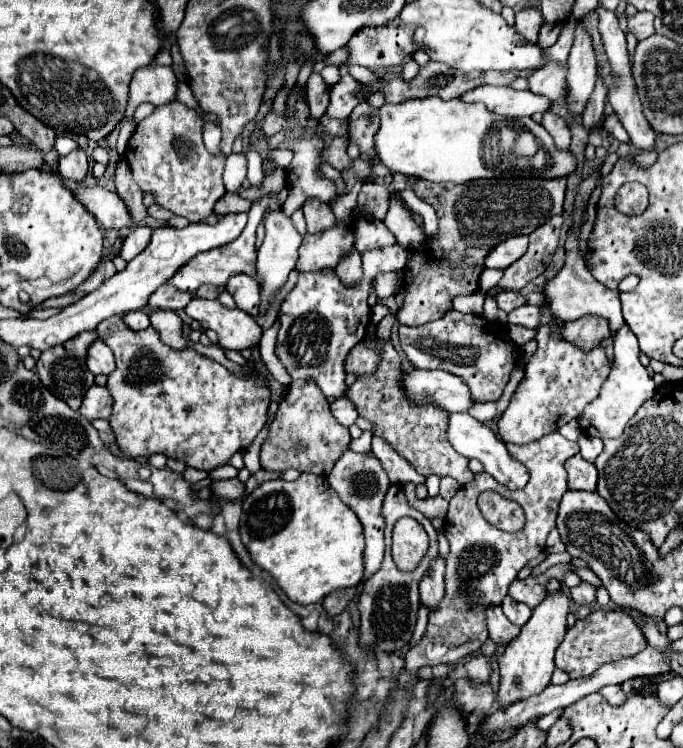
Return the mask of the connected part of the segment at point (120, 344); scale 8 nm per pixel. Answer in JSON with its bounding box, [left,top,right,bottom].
[97,315,269,471]

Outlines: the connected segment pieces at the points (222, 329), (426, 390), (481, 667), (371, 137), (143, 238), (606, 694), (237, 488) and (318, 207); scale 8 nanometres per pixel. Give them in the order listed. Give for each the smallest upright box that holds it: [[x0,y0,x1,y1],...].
[[185,297,263,349],[403,371,475,413],[465,657,491,679],[347,117,379,161],[121,227,153,261],[599,685,626,706],[211,479,245,499],[303,199,335,233]]

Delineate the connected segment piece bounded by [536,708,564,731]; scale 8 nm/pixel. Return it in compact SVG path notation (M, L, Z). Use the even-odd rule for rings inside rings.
M559 708L547 715L540 717L536 723L536 727L541 729L542 731L549 730L549 728L559 719L563 710L563 708Z

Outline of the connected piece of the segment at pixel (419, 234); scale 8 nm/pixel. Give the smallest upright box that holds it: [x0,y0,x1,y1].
[383,199,425,249]

